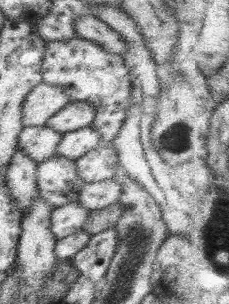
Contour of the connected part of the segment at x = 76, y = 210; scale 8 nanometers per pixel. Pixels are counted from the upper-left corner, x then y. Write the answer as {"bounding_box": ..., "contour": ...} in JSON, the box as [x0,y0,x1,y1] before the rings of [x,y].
{"bounding_box":[51,201,89,240],"contour":[[[77,201],[53,208],[51,213],[51,232],[59,240],[81,229],[88,217],[89,209]]]}

